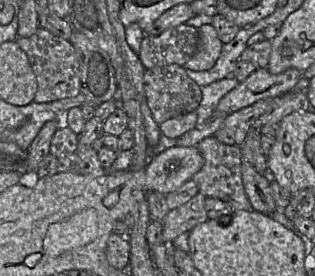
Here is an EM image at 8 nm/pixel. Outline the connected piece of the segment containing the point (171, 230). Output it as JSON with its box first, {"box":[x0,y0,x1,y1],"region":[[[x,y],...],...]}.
{"box":[163,193,208,245],"region":[[[198,193],[187,203],[170,210],[163,221],[163,239],[168,245],[179,235],[190,232],[208,220],[205,209],[206,196]]]}

